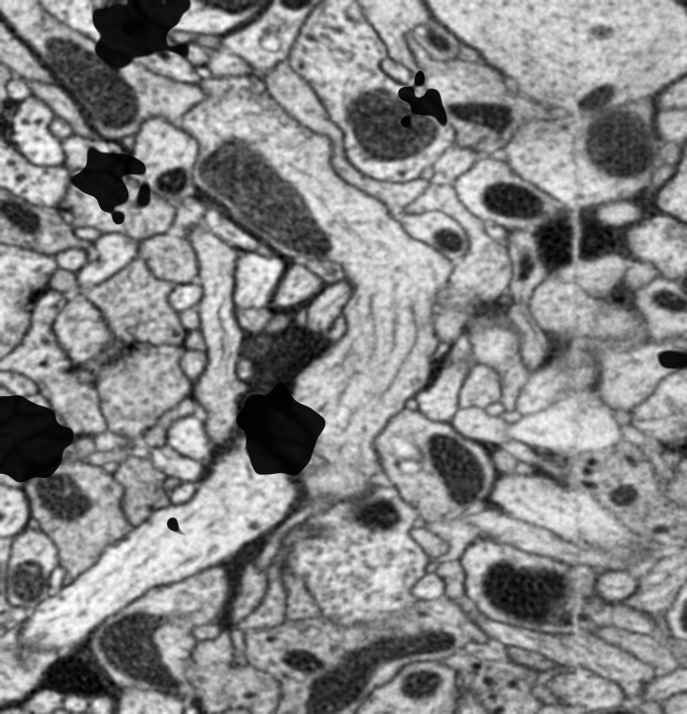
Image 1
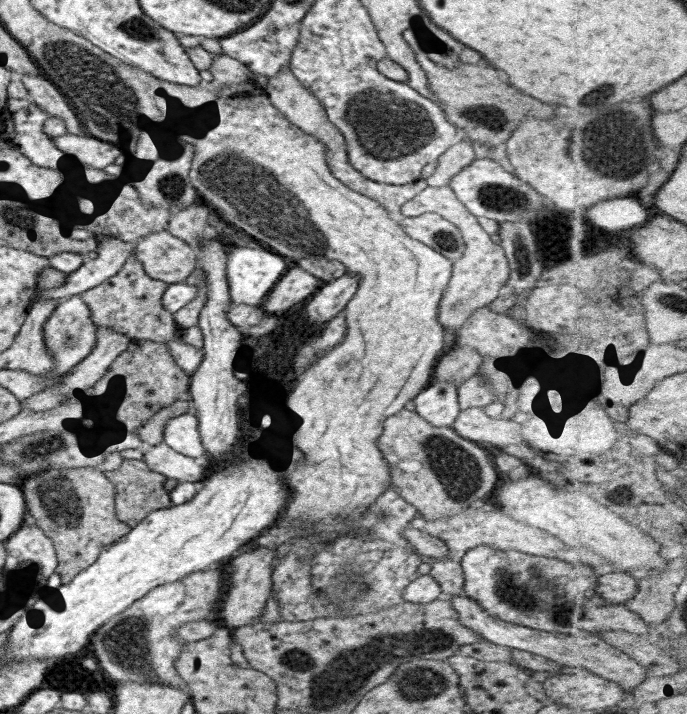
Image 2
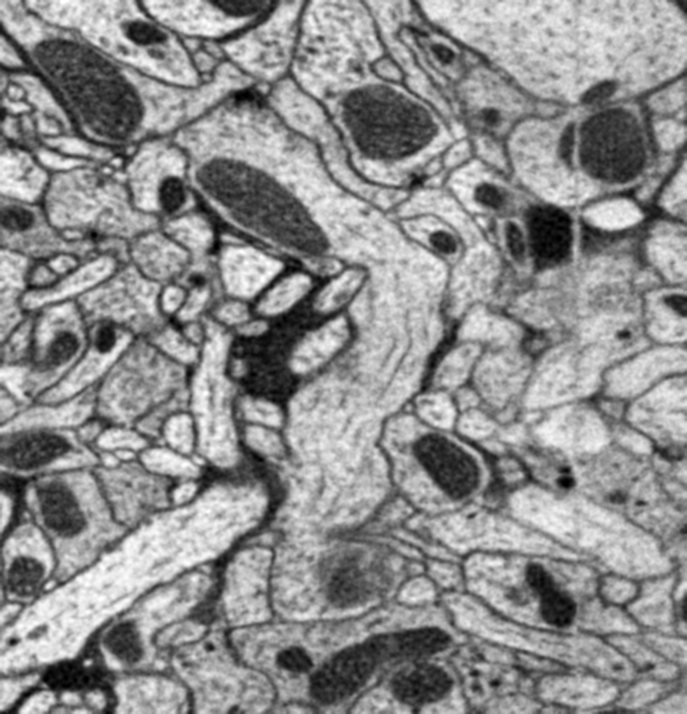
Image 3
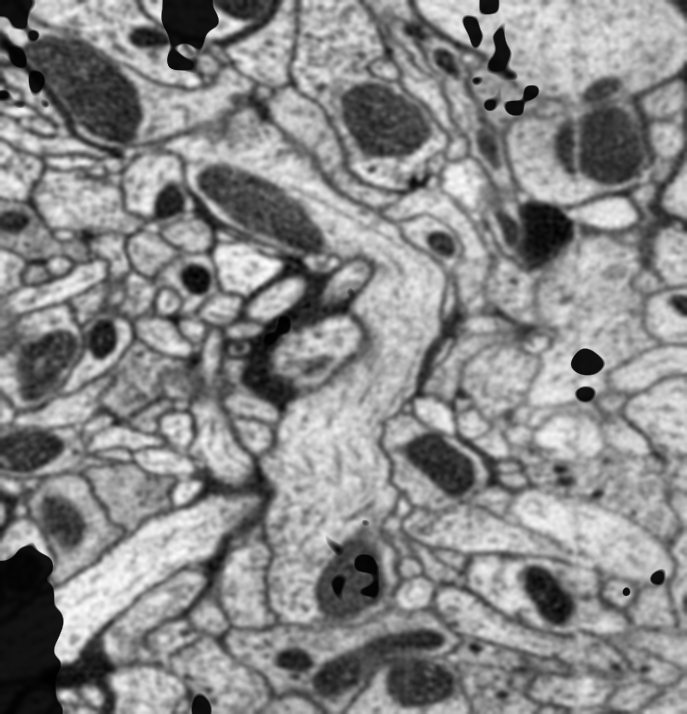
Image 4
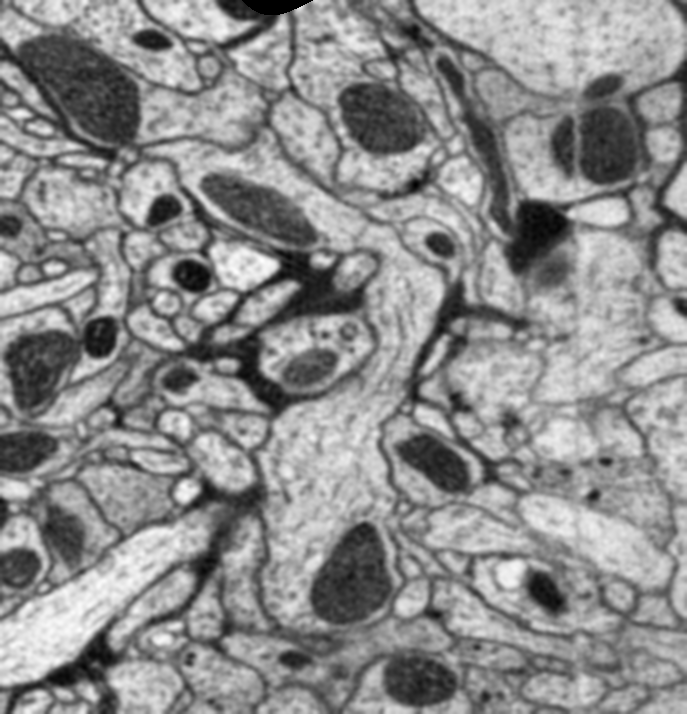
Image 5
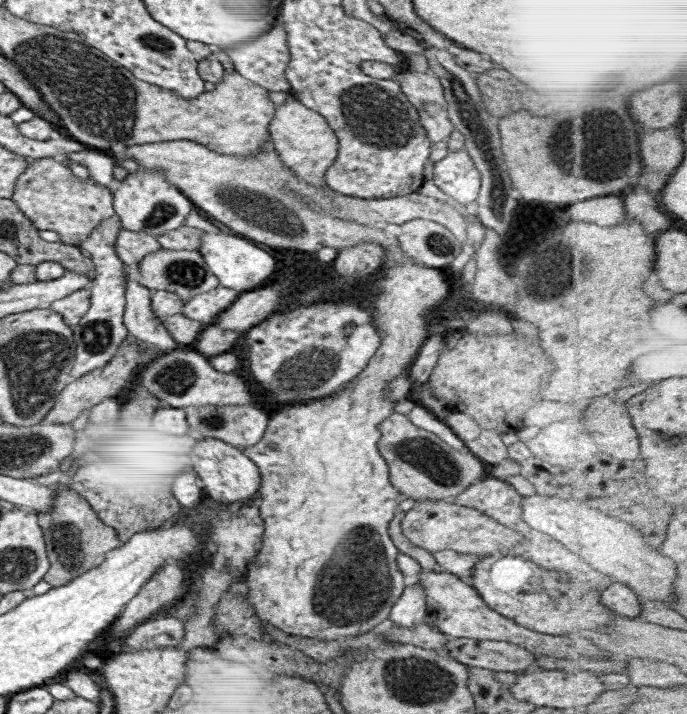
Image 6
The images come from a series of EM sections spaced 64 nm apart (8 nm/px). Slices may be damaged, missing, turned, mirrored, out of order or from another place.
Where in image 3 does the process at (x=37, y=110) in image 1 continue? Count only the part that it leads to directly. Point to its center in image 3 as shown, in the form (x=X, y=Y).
(x=49, y=159)

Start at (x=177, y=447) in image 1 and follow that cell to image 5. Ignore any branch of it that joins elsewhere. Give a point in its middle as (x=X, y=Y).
(x=178, y=425)

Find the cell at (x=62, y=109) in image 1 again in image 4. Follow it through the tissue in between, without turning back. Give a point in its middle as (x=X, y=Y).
(x=14, y=75)

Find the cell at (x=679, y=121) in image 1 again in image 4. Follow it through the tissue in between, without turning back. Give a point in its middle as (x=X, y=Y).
(x=670, y=141)

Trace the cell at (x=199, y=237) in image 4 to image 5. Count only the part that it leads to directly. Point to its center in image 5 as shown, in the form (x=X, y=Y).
(x=184, y=238)

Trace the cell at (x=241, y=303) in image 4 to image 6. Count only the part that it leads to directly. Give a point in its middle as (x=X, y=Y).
(x=207, y=308)

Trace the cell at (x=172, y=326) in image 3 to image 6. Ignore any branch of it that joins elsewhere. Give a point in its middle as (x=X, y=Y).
(x=141, y=323)

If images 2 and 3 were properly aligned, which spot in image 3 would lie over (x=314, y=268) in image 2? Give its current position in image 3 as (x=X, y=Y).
(x=314, y=268)

